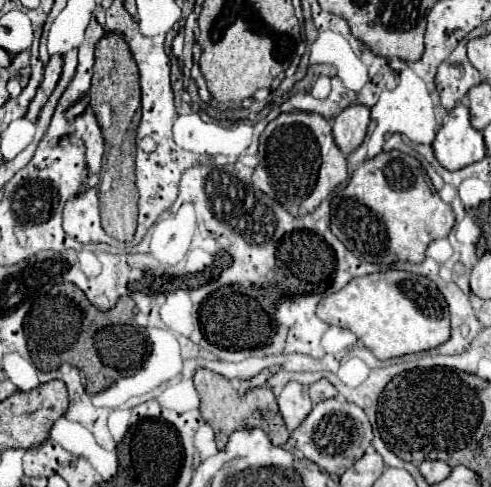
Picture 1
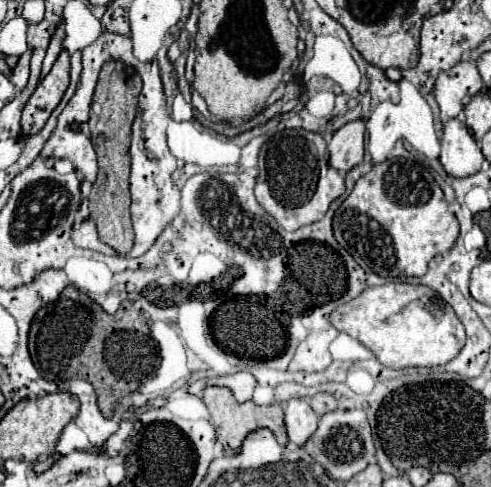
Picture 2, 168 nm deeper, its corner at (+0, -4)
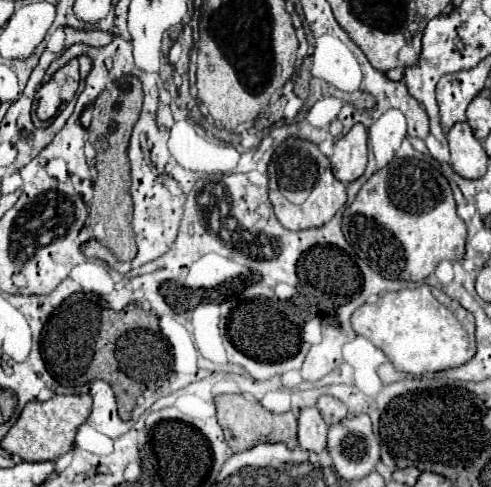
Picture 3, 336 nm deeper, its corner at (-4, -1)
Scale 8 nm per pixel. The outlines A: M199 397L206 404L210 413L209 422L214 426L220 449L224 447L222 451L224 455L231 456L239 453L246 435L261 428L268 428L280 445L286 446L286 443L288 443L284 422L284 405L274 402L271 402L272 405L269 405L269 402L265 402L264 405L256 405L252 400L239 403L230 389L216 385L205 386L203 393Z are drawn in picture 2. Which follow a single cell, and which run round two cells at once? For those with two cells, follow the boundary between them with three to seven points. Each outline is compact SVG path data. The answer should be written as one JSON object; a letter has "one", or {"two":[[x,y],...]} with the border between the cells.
{"A":"one"}

